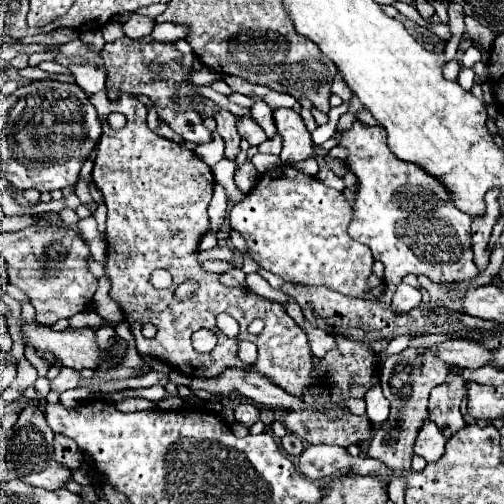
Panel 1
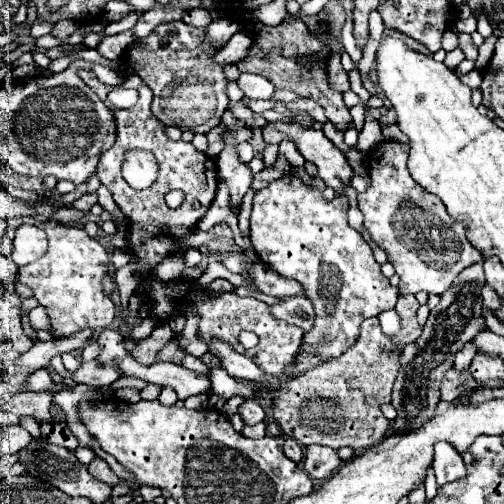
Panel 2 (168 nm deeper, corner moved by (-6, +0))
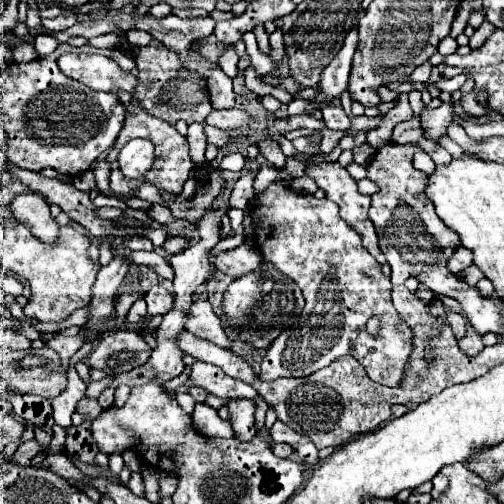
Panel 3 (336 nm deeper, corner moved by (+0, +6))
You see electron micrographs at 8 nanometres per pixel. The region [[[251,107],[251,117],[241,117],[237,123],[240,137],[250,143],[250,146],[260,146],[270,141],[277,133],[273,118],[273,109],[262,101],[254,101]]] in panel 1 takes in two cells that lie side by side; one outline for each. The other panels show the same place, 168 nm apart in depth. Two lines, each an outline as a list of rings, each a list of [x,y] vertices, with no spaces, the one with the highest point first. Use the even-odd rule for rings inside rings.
[[[254,101],[253,104],[254,105],[251,107],[251,117],[260,125],[262,130],[264,130],[267,141],[270,141],[277,133],[277,128],[273,118],[273,109],[268,107],[266,103],[263,103],[262,101]]]
[[[241,117],[237,123],[238,133],[240,137],[250,143],[250,146],[260,146],[267,141],[266,134],[259,124],[252,117]]]

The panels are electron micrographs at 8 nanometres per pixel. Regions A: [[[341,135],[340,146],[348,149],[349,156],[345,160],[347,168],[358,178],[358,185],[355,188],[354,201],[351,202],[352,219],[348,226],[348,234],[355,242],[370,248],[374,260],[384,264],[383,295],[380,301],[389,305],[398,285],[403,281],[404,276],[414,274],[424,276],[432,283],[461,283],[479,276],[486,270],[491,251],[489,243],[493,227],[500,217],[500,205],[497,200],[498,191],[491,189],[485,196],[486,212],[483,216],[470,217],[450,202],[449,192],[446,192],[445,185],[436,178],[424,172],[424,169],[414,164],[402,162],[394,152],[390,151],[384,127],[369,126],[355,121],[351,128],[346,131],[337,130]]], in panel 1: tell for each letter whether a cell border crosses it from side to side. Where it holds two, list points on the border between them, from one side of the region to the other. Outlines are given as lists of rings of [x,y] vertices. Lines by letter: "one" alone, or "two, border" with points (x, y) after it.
A: two, border (473, 217), (470, 223), (470, 243), (472, 260), (479, 272)

